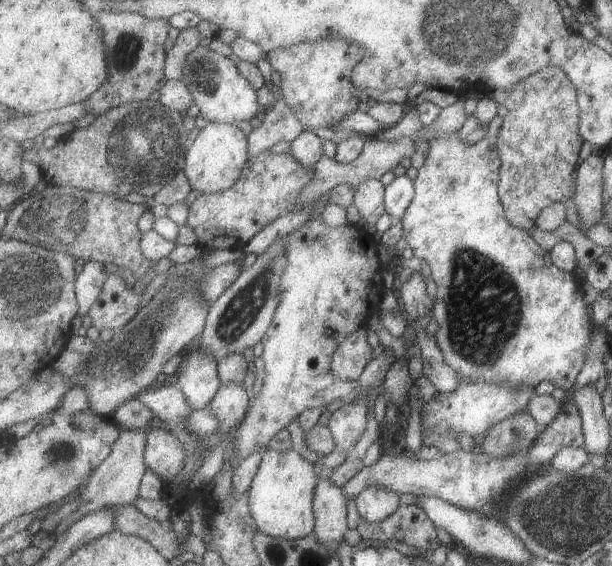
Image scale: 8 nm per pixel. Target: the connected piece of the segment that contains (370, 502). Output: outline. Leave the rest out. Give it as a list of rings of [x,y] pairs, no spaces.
[[[377,486],[364,489],[356,499],[361,517],[379,523],[391,517],[399,509],[399,494]]]

